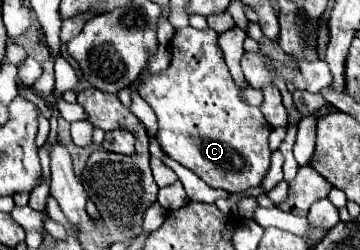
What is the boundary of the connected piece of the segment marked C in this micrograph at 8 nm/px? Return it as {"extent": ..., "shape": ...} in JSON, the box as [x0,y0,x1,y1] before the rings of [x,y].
{"extent":[139,27,271,193],"shape":[[[181,27],[175,29],[175,35],[171,39],[171,53],[173,61],[167,71],[161,75],[149,75],[139,85],[139,95],[149,103],[149,107],[155,111],[159,129],[157,129],[157,141],[161,149],[181,163],[183,167],[191,169],[197,177],[201,177],[209,187],[225,189],[229,193],[247,191],[251,187],[259,187],[263,177],[269,171],[271,161],[271,149],[269,149],[269,133],[271,127],[265,121],[259,107],[249,105],[241,91],[243,85],[237,85],[229,73],[229,67],[225,63],[223,51],[219,47],[219,35],[213,29],[193,29],[193,27]]]}

